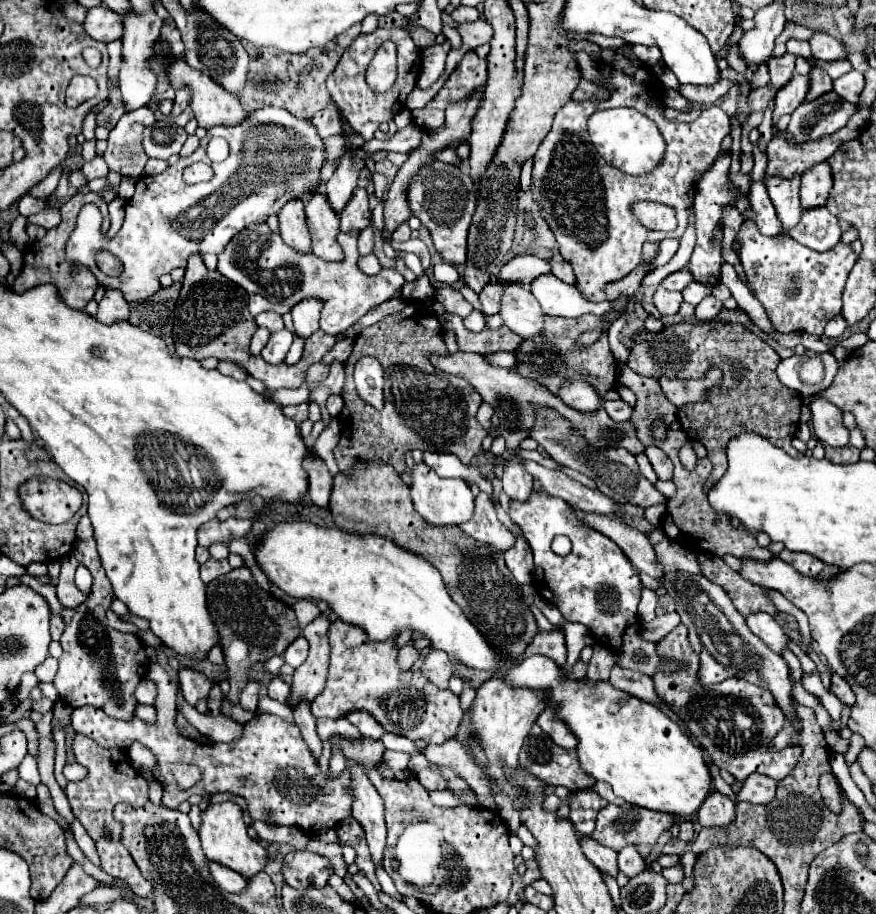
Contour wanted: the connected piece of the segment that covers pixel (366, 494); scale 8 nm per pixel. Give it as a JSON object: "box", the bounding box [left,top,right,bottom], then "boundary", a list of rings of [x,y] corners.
{"box":[329,461,539,659],"boundary":[[[357,461],[353,477],[339,473],[335,477],[329,511],[339,529],[359,535],[387,537],[399,547],[425,557],[425,561],[441,571],[449,595],[461,607],[465,617],[477,625],[497,651],[507,653],[509,659],[521,657],[539,631],[519,583],[505,567],[503,553],[473,541],[473,537],[463,533],[459,527],[437,529],[435,525],[421,521],[419,513],[413,509],[409,487],[401,477],[397,477],[397,473],[393,473],[393,469],[389,469],[389,465],[365,465],[363,461]]]}

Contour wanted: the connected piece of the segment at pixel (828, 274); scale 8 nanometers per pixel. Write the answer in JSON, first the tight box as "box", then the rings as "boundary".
{"box":[737,221,859,337],"boundary":[[[753,221],[743,223],[737,239],[743,245],[741,265],[747,275],[749,289],[763,303],[771,325],[779,333],[799,331],[821,337],[827,321],[841,313],[841,289],[859,257],[851,245],[837,243],[831,251],[817,253],[791,237],[765,237]]]}

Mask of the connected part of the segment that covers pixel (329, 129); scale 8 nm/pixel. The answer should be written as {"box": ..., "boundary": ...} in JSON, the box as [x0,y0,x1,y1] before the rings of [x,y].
{"box":[311,103,341,139],"boundary":[[[331,103],[323,111],[315,113],[311,121],[313,121],[313,125],[317,127],[317,131],[321,133],[323,139],[337,135],[341,131],[341,113],[339,113],[339,107],[335,103]]]}

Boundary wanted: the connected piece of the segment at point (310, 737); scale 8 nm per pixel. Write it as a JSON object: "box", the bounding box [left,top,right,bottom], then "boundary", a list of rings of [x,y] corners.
{"box":[293,699,321,757],"boundary":[[[301,699],[297,705],[293,705],[293,719],[295,725],[301,729],[301,735],[305,739],[305,743],[309,745],[309,749],[313,749],[315,757],[321,755],[321,739],[315,733],[315,717],[311,713],[311,703]]]}

